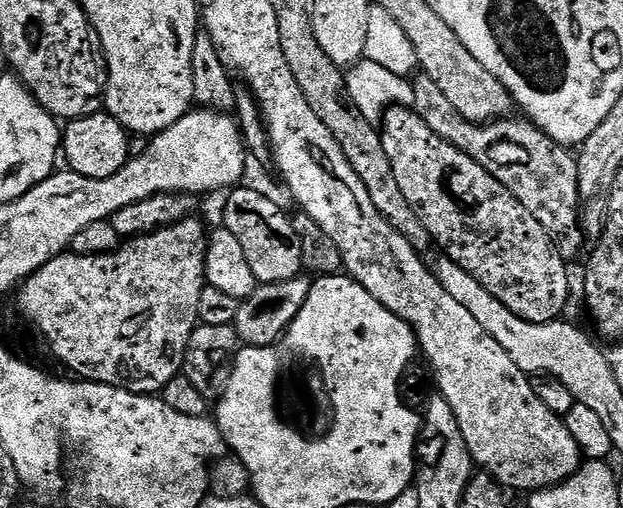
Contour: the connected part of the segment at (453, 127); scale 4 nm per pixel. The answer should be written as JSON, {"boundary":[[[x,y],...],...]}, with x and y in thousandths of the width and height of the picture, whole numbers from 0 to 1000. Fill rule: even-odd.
{"boundary":[[[668,150],[661,175],[666,224],[703,270],[758,309],[766,323],[778,329],[778,337],[785,337],[785,344],[801,354],[836,400],[836,407],[843,407],[843,415],[849,415],[849,423],[856,423],[856,431],[875,447],[905,514],[921,516],[937,472],[931,465],[925,303],[912,287],[896,285],[846,234],[803,234],[787,242],[748,238],[734,211],[714,195],[701,163],[687,152]]]}

